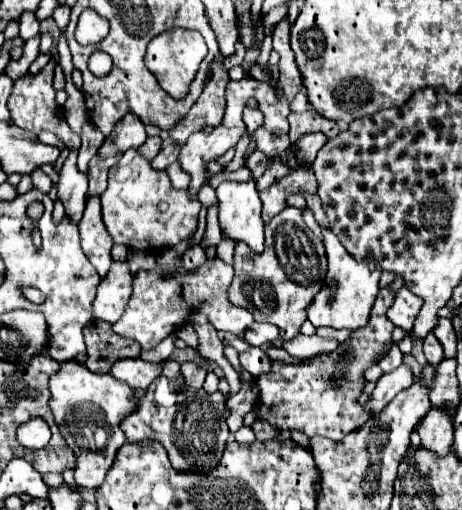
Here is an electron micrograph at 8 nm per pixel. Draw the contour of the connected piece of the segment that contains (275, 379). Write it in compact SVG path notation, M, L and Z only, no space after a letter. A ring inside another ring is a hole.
M390 285L382 287L370 313L368 325L352 331L350 337L342 341L332 353L322 353L318 357L304 359L304 363L300 365L272 361L272 369L256 379L258 399L252 405L256 417L268 421L278 431L296 429L302 431L306 437L322 435L334 441L344 439L350 431L360 429L366 421L370 421L374 413L370 409L364 409L358 403L358 397L366 385L364 371L372 367L376 363L378 353L392 343L394 325L388 319L386 311L394 303L394 297L396 293Z

